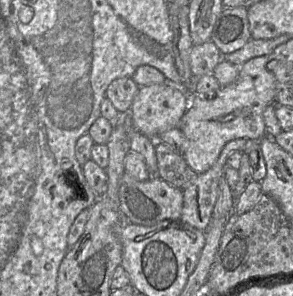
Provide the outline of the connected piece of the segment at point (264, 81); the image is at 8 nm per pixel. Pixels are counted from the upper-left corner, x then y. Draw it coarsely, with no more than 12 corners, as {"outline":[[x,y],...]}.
{"outline":[[269,55],[239,66],[212,99],[190,96],[178,127],[197,174],[228,142],[266,135]]}

